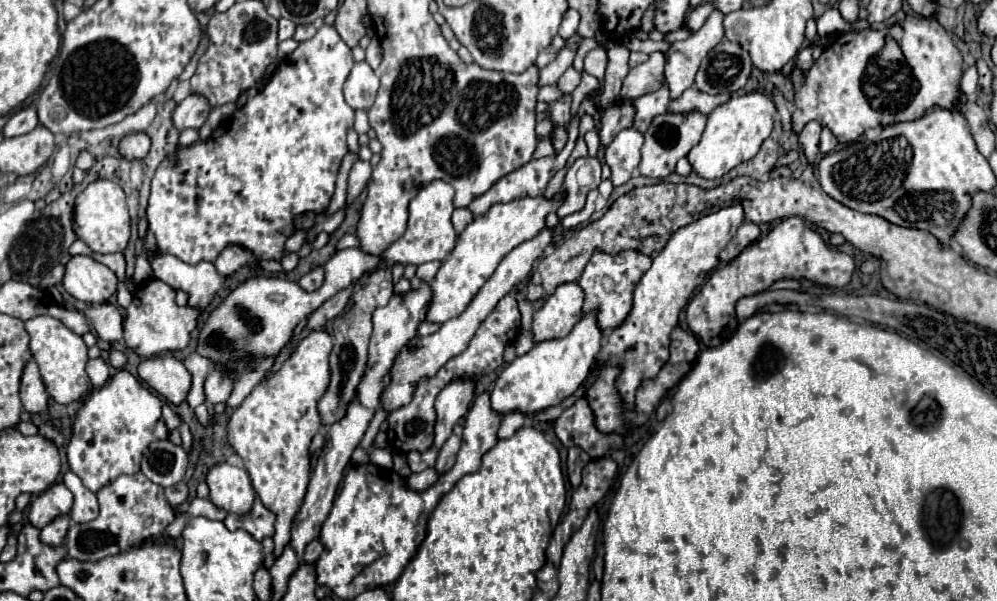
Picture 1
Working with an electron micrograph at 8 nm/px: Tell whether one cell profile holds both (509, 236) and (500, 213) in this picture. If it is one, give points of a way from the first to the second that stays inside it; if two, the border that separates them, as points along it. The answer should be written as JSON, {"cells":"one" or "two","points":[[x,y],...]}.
{"cells":"one","points":[[500,226]]}

